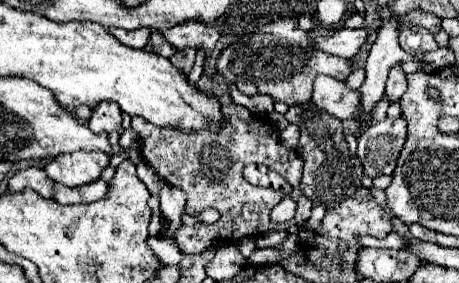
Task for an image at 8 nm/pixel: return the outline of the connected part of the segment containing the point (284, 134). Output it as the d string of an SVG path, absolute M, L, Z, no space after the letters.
M290 124L286 130L280 132L280 140L286 148L296 148L298 146L298 126Z

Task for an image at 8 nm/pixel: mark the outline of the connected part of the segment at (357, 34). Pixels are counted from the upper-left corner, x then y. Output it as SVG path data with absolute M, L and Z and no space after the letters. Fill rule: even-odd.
M342 28L338 32L334 32L330 38L316 38L312 32L308 32L312 44L332 56L342 56L342 58L354 58L358 54L358 50L362 48L362 44L368 38L368 30L366 28Z

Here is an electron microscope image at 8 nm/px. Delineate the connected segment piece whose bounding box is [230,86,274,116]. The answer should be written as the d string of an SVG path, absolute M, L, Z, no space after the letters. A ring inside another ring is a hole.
M232 86L232 98L236 104L244 104L246 108L250 108L254 114L258 116L270 116L274 112L274 100L270 96L264 96L264 94L254 94L254 96L246 96L238 90L234 90Z

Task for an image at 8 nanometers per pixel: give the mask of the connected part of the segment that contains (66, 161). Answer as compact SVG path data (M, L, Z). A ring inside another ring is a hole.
M78 150L54 158L44 170L54 182L64 184L68 188L76 188L98 180L108 164L110 164L110 154L106 152Z

